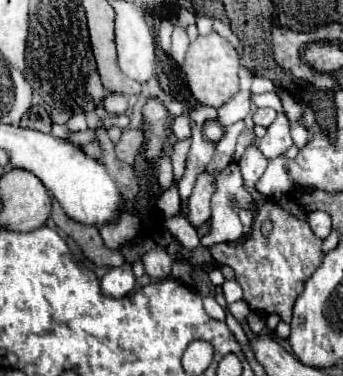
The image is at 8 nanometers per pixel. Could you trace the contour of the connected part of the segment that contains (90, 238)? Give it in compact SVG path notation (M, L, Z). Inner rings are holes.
M53 200L53 212L51 212L53 222L57 224L57 228L61 228L69 238L73 238L79 246L83 256L93 262L95 266L121 266L125 260L117 250L107 250L103 246L103 240L99 236L99 230L93 226L83 226L73 222L71 218L67 218L67 214L63 212L63 208Z

